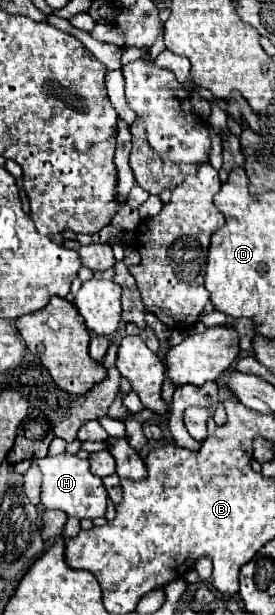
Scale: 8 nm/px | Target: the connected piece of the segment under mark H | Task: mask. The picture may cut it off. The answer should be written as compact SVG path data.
M59 454L59 456L45 456L35 460L41 474L43 474L43 484L41 484L41 504L47 510L63 510L67 516L73 518L97 518L105 514L105 504L107 504L107 490L101 482L99 476L89 472L89 462L81 460L79 456L71 454Z

